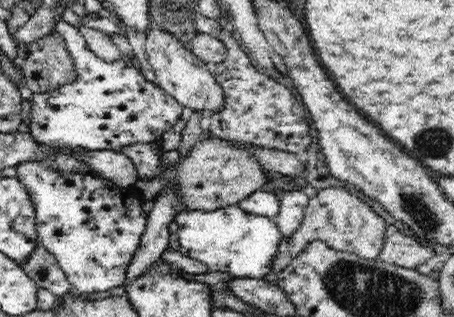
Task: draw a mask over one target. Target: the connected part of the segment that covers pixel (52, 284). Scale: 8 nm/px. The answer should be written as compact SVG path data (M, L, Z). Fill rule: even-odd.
M40 243L34 246L26 260L20 265L39 288L50 290L56 296L66 294L69 291L68 288L71 288L56 257Z

